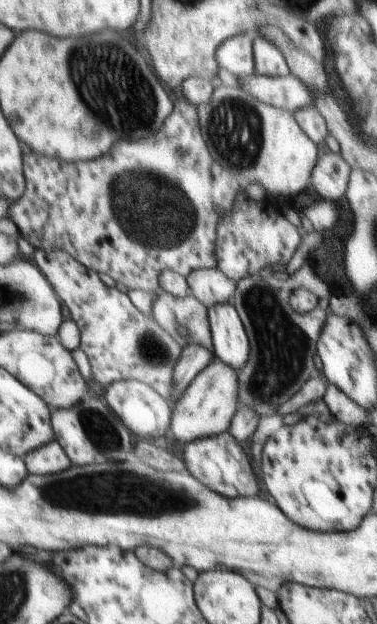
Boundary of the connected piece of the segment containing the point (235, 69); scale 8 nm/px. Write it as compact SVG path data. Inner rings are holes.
M238 34L227 39L218 49L219 67L234 76L247 76L255 71L253 36Z

